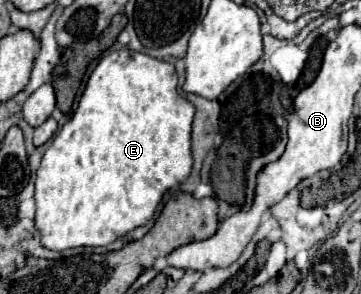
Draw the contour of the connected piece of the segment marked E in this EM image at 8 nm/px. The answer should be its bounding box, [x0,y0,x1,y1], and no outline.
[34,49,196,251]

